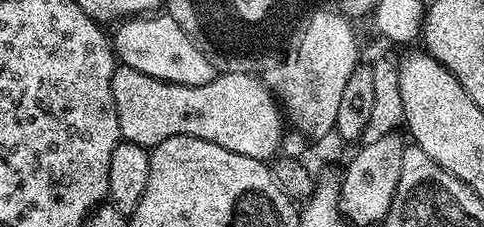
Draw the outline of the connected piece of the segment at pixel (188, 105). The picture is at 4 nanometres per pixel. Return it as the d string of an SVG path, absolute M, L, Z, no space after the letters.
M115 66L110 82L112 101L118 118L119 136L127 143L135 143L141 147L152 149L160 145L160 141L168 141L168 137L200 137L204 141L212 141L212 145L220 145L232 153L240 153L244 157L252 157L263 161L279 154L278 146L284 139L284 124L280 118L279 108L272 100L263 95L262 89L248 79L227 78L223 73L215 74L212 81L204 85L189 87L179 83L166 83L156 77L148 77L131 67Z

